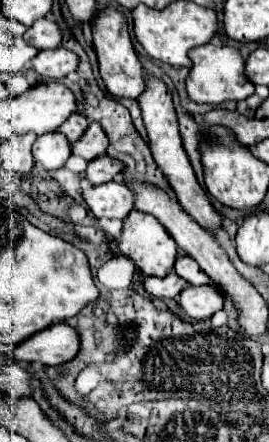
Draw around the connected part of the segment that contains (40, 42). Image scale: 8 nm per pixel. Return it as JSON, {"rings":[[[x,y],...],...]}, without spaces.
{"rings":[[[49,17],[37,19],[27,31],[25,31],[25,41],[33,45],[35,49],[55,49],[61,43],[61,31],[57,23]]]}

